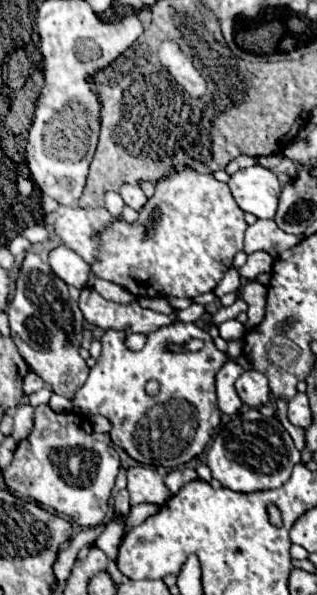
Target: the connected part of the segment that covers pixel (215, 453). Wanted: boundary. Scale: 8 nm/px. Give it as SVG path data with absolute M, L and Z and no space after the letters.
M258 410L238 414L212 442L208 450L208 466L212 476L222 486L234 492L256 492L268 488L280 488L292 474L294 464L300 462L290 434L284 430L278 418L264 418Z

